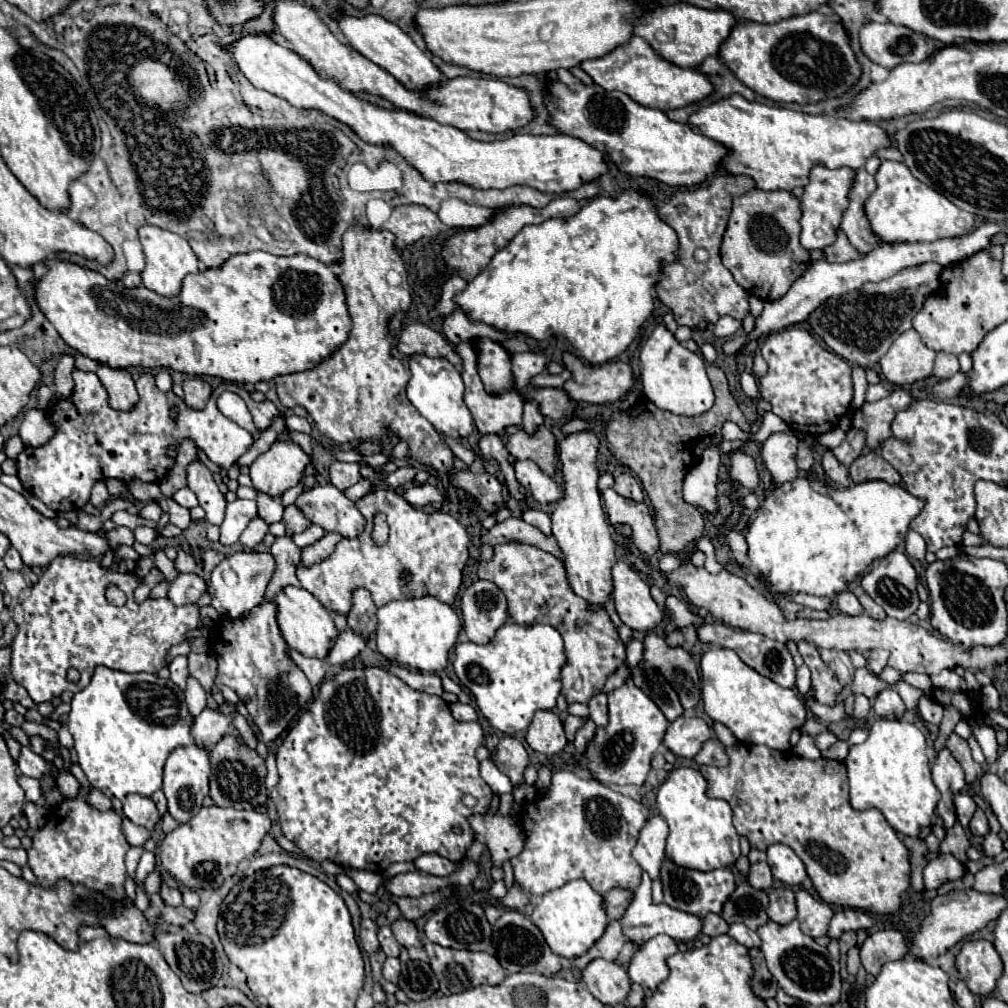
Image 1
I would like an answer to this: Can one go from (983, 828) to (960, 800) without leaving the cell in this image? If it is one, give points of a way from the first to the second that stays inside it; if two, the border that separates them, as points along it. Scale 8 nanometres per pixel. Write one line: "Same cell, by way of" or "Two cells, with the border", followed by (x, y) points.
Two cells, with the border (967, 830), (969, 822), (971, 821), (971, 818), (973, 817), (975, 810), (978, 808)

